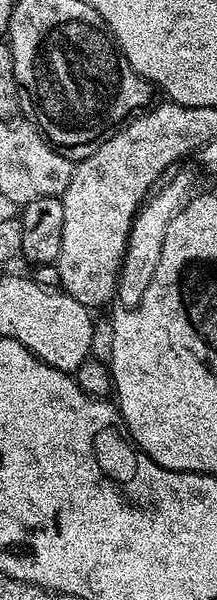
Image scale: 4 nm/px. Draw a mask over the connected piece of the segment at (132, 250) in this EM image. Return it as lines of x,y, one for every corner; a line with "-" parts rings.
178,168
171,178
168,178
148,199
140,206
131,223
129,237
126,243
126,253
123,255
122,265
119,267
116,300
124,310
136,307
149,289
149,283
156,273
157,264
161,257
161,246
164,245
165,233
177,213
194,198
197,177
191,169

